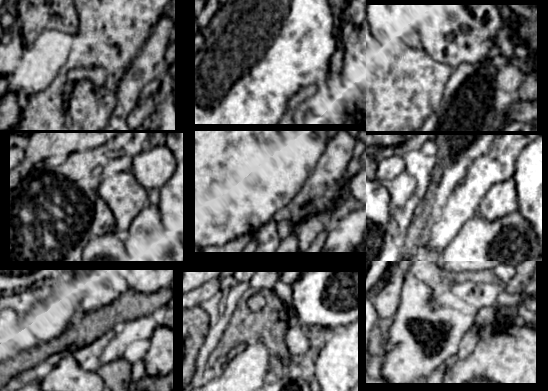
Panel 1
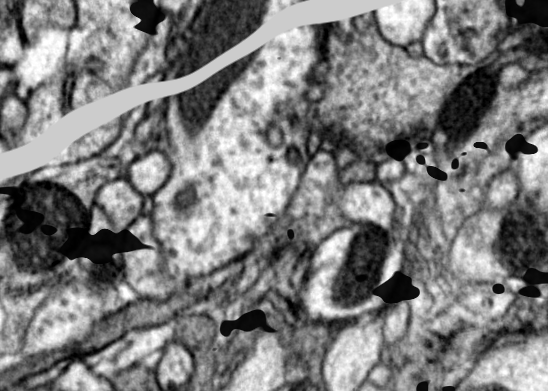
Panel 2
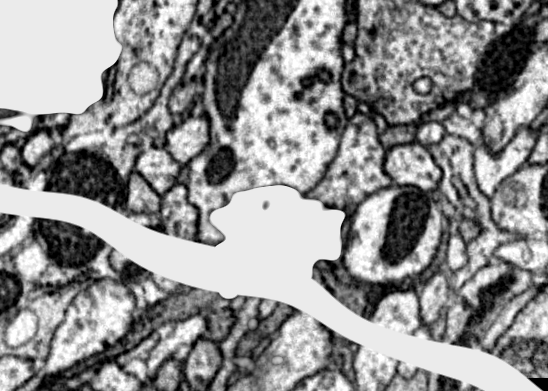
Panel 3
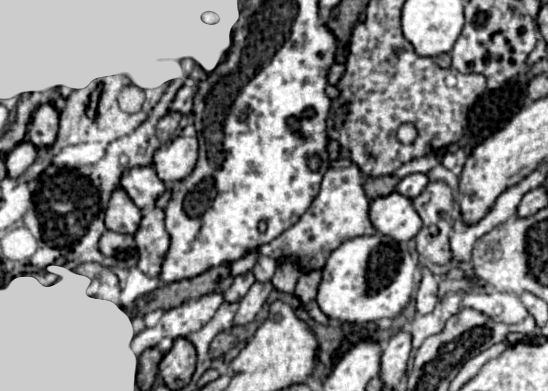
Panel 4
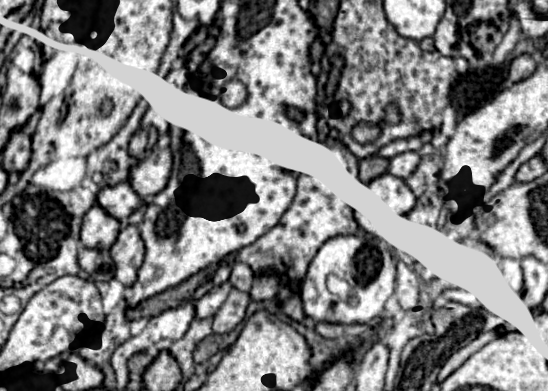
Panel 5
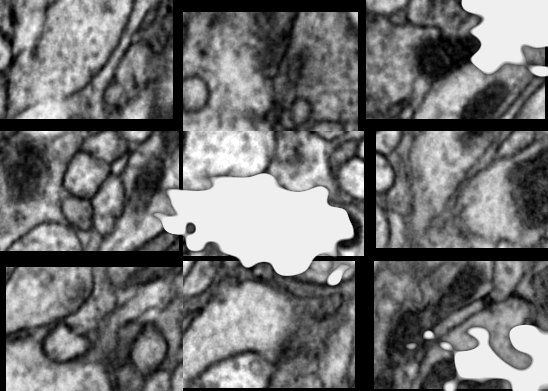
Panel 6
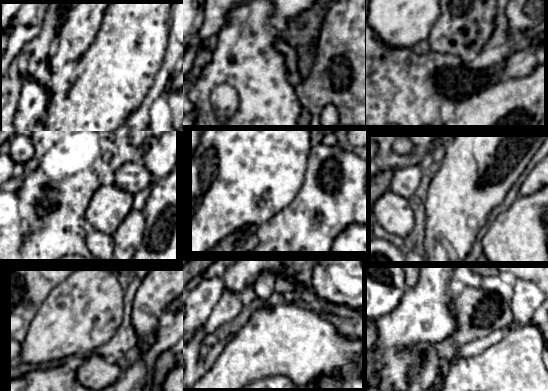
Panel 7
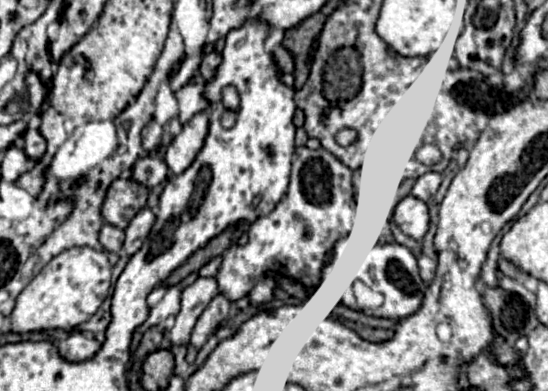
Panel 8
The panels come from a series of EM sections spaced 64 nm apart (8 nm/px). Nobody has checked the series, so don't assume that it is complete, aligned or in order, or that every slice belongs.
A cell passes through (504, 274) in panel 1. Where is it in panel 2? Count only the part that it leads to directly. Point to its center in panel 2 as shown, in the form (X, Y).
(515, 284)

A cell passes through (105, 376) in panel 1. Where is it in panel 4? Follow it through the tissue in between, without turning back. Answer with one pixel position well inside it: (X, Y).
(150, 360)

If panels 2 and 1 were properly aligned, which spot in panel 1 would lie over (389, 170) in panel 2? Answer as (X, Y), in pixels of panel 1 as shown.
(391, 170)

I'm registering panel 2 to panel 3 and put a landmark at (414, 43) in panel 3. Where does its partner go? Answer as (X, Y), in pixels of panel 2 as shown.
(380, 83)

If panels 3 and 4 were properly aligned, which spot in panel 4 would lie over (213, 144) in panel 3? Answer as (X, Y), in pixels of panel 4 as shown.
(197, 167)

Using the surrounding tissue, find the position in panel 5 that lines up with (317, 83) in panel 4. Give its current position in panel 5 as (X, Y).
(306, 60)

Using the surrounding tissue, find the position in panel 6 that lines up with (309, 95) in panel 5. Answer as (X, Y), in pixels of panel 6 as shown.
(268, 98)

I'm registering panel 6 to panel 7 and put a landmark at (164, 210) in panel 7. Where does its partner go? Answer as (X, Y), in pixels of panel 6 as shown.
(142, 178)

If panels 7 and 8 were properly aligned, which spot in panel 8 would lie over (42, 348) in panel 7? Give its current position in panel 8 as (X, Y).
(23, 323)

